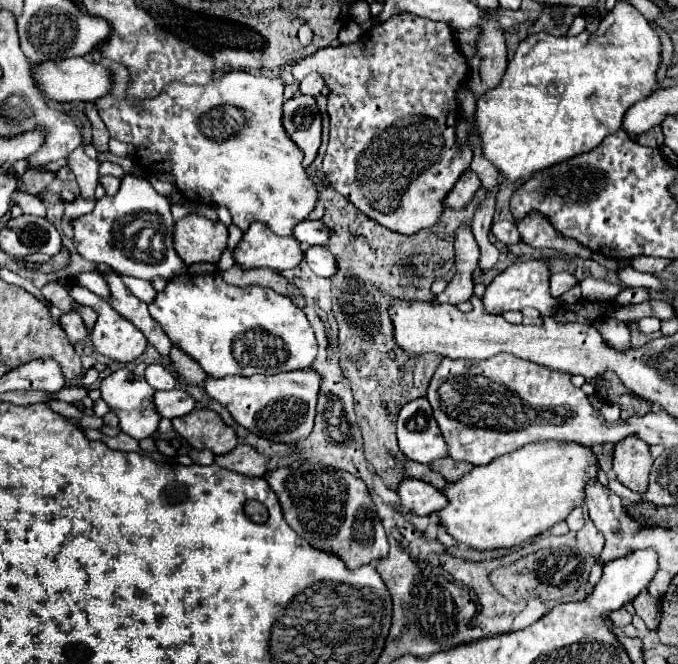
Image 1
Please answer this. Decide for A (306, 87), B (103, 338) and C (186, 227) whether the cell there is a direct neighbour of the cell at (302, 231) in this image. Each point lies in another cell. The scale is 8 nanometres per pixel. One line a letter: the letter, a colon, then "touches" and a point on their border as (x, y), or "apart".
A: apart
B: apart
C: apart

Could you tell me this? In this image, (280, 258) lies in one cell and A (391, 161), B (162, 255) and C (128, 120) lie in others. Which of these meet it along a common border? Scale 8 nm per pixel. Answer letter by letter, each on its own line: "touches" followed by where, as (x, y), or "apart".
A: apart
B: apart
C: touches (268, 228)

